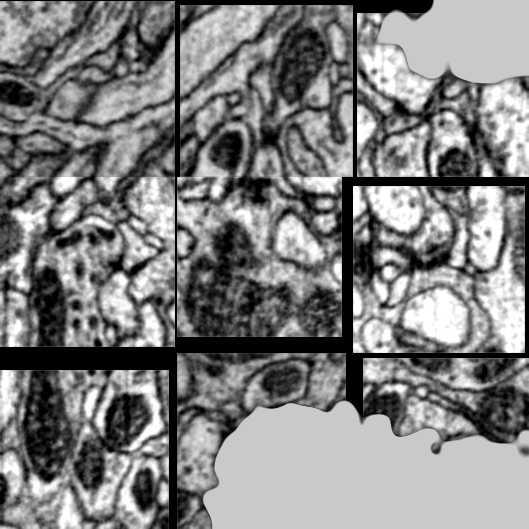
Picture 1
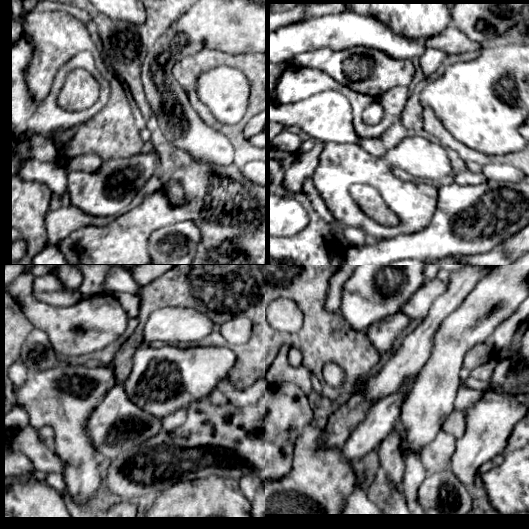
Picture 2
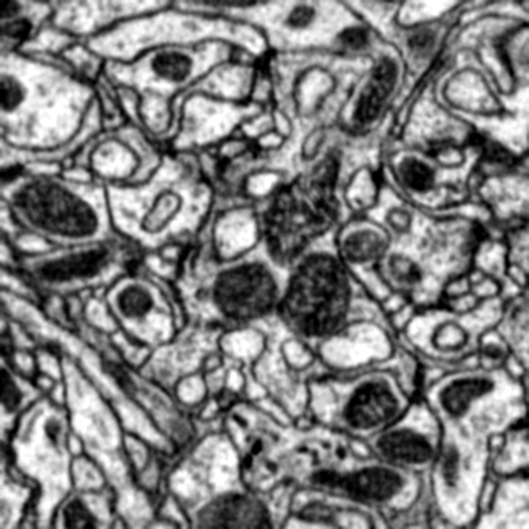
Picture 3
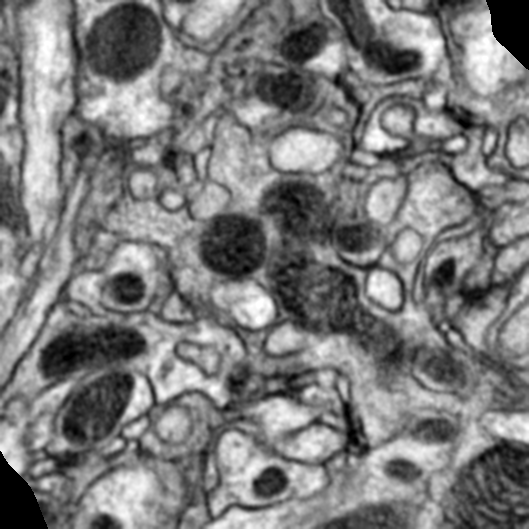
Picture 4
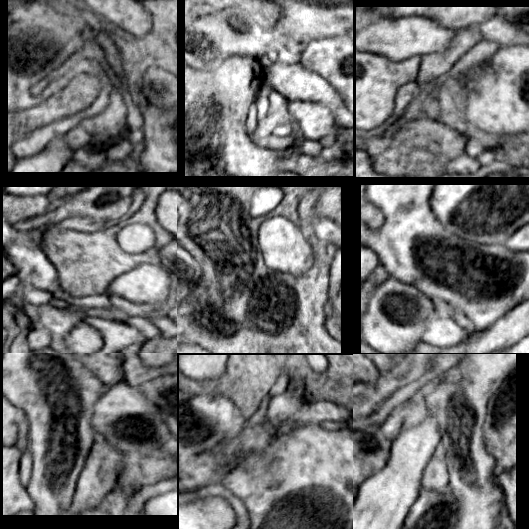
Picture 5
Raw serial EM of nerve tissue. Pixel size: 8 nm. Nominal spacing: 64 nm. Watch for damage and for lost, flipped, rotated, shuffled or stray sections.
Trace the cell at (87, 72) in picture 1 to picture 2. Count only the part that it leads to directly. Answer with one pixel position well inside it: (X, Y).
(455, 425)

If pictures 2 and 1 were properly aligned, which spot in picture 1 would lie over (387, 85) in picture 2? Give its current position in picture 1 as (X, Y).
(432, 140)

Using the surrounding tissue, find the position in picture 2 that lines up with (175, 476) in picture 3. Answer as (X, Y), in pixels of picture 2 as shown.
(355, 470)

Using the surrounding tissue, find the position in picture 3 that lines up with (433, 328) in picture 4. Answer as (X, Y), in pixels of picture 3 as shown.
(387, 133)

